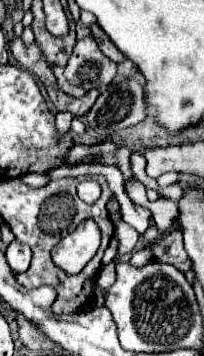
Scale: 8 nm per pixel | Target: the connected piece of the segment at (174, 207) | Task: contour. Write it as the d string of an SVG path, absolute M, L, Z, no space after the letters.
M160 198L156 201L144 201L144 207L152 212L153 219L162 234L171 227L173 220L178 219L178 205L172 200Z

